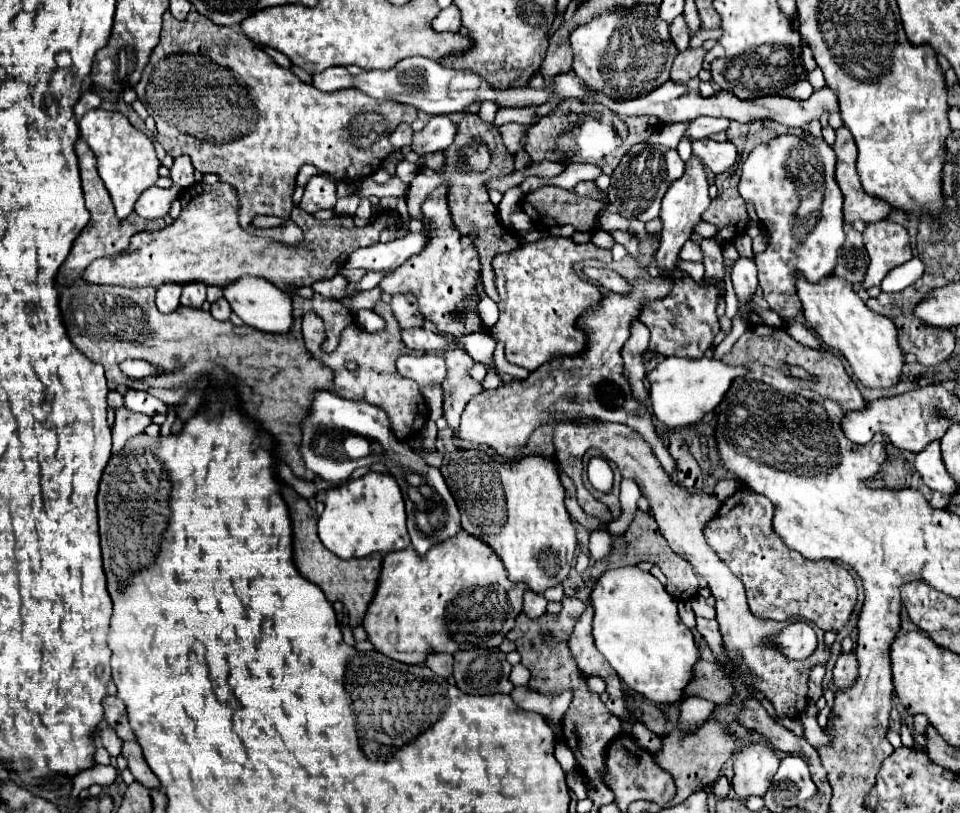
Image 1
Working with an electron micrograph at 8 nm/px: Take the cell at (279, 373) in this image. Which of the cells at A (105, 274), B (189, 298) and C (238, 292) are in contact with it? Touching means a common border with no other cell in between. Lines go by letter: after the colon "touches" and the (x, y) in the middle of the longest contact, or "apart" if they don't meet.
A: touches (118, 285)
B: touches (190, 306)
C: touches (276, 332)

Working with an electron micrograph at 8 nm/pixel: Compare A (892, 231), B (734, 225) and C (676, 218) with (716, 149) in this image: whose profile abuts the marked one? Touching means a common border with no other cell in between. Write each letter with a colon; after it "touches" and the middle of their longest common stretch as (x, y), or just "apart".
A: apart
B: touches (726, 172)
C: touches (699, 159)

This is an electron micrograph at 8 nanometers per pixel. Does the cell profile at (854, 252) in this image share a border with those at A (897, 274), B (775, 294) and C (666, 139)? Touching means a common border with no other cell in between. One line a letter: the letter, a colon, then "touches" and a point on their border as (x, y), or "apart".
A: apart
B: touches (839, 247)
C: apart

